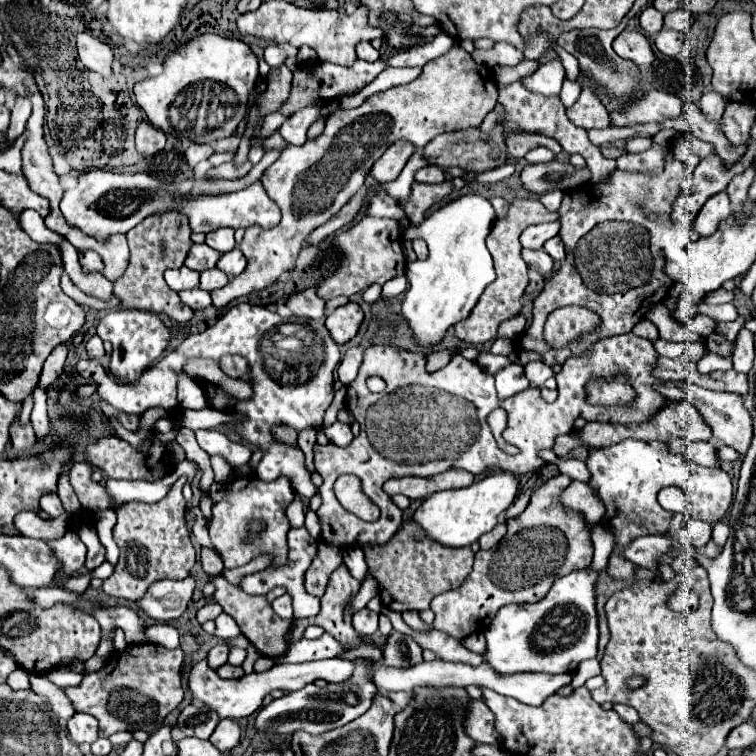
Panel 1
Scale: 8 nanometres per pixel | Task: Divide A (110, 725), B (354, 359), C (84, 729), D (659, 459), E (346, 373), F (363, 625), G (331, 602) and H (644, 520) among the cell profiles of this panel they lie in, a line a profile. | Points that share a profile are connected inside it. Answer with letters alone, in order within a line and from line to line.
A
B E
C
D H
F
G

